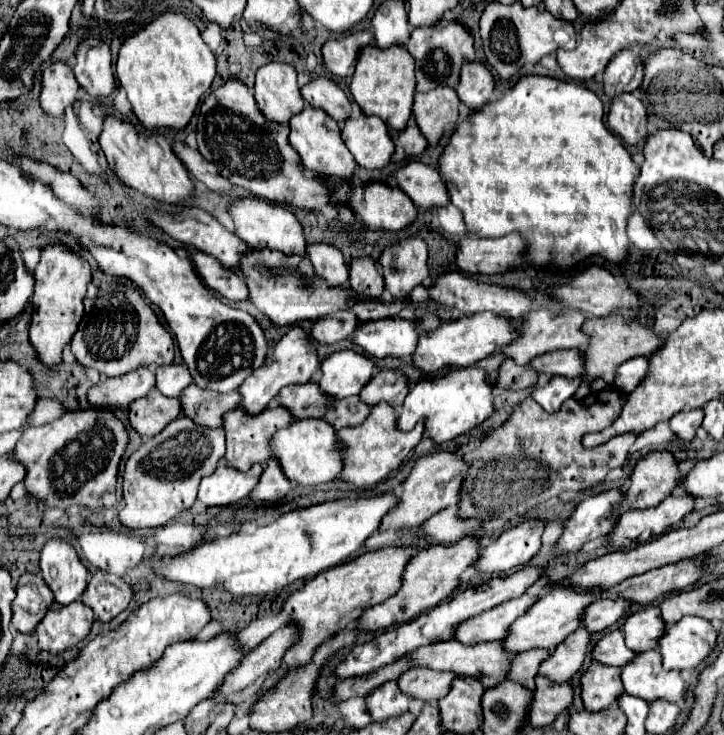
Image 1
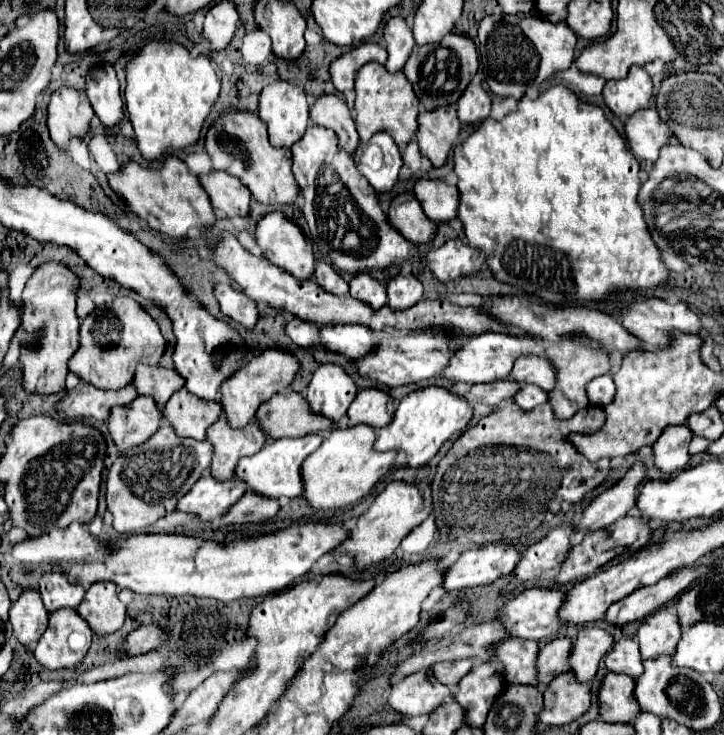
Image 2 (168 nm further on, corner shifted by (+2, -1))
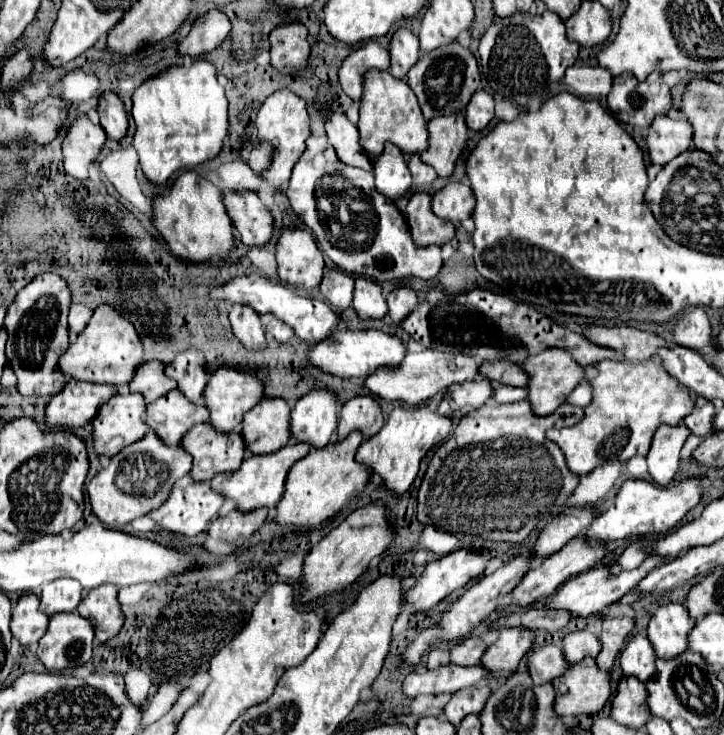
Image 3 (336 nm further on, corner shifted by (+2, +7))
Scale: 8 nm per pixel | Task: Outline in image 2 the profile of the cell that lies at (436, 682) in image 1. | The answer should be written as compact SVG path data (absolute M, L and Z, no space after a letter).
M461 659L461 661L443 661L443 663L435 663L435 667L431 667L431 673L435 673L435 679L439 679L439 683L447 683L447 687L455 687L471 669L471 661L469 659Z

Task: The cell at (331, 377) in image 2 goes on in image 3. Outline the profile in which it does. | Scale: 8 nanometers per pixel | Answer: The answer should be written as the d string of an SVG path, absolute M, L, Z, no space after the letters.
M315 389L301 397L289 419L291 441L309 443L315 449L327 447L337 429L337 401L329 389Z

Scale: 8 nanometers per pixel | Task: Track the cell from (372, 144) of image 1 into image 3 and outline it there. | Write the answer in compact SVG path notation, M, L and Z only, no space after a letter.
M393 143L385 145L385 151L375 159L373 165L377 191L389 201L397 201L399 197L407 197L413 187L411 173L405 163L405 155Z

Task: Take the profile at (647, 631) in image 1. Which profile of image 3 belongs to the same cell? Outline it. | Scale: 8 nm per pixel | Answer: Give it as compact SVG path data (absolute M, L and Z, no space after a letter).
M669 603L661 605L649 621L649 641L655 647L659 659L673 659L683 653L687 647L687 635L695 619L689 617L689 611L683 605Z

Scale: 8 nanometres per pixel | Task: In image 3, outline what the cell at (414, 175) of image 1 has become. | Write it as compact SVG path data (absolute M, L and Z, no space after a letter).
M451 181L445 185L439 193L433 195L433 213L441 219L447 219L451 223L461 223L463 219L469 219L473 215L475 197L467 183Z

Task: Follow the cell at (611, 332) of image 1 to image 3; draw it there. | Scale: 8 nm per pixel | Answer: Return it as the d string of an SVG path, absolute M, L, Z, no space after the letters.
M547 349L539 355L529 357L521 367L523 367L523 371L527 371L527 377L529 377L527 401L531 403L531 413L539 415L539 417L553 413L567 399L567 395L579 385L579 381L585 375L585 371L573 361L571 353L565 349Z

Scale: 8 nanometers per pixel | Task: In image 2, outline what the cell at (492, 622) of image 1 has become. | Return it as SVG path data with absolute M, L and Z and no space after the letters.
M531 587L511 597L495 619L503 619L507 635L521 639L549 639L561 625L557 621L557 609L563 601L563 593L557 589Z

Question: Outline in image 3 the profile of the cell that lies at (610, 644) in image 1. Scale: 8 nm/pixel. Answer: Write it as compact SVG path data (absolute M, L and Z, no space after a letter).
M631 637L621 651L619 661L625 675L633 675L643 683L655 675L655 649L649 645L647 637Z

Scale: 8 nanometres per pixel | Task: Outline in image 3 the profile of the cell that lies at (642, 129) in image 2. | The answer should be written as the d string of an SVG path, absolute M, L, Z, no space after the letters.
M659 115L649 127L645 143L651 163L663 167L683 151L693 149L693 127L685 119Z

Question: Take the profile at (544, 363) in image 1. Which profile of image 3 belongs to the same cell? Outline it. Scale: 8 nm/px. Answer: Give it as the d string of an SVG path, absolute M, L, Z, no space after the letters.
M485 361L479 365L479 375L503 385L513 385L513 387L525 387L527 385L527 375L521 371L521 367L509 363L509 361Z

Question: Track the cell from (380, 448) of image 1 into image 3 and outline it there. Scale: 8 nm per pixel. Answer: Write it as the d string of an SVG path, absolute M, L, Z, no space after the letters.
M353 431L345 441L323 449L311 449L309 455L299 459L287 475L283 499L275 511L275 521L279 525L319 525L347 505L351 497L357 497L371 477L363 463L355 463L355 453L361 441L361 433Z

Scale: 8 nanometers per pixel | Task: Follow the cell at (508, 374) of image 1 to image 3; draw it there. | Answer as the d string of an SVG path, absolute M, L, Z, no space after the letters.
M473 379L473 381L465 381L459 385L453 385L447 391L447 397L453 401L455 409L463 409L463 407L481 407L489 397L493 395L491 391L491 381L487 379Z

